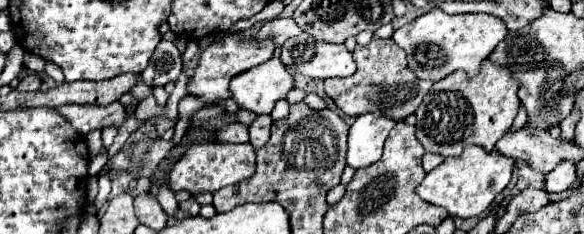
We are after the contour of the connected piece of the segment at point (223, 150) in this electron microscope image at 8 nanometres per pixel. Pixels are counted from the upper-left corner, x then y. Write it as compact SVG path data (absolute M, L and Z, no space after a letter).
M195 142L187 146L187 152L177 160L169 176L171 190L215 192L223 186L237 184L255 172L255 150L249 144L229 144L229 142Z

